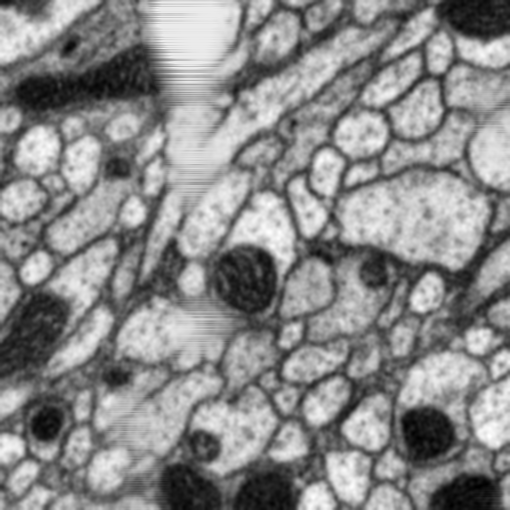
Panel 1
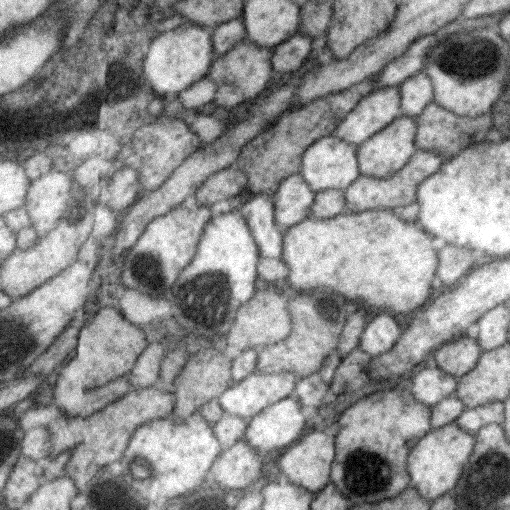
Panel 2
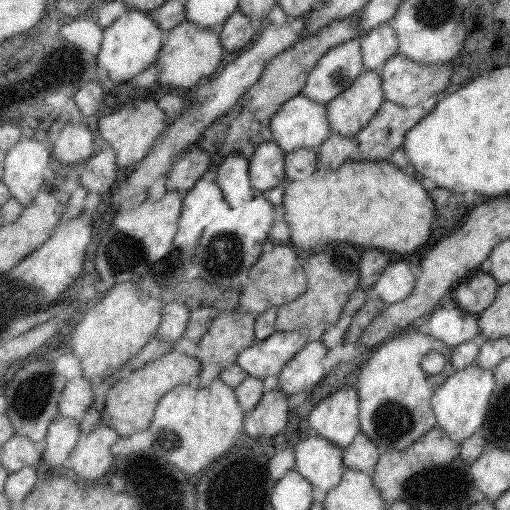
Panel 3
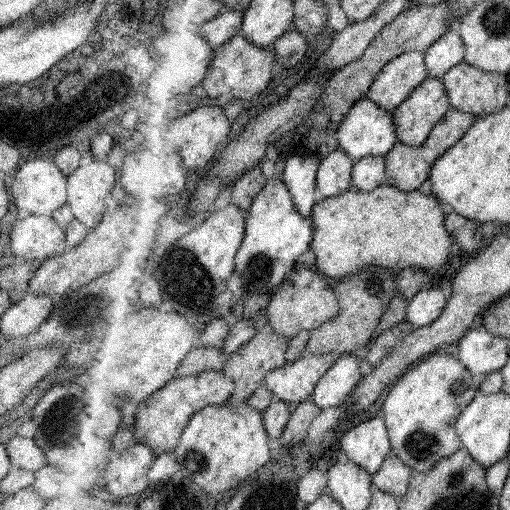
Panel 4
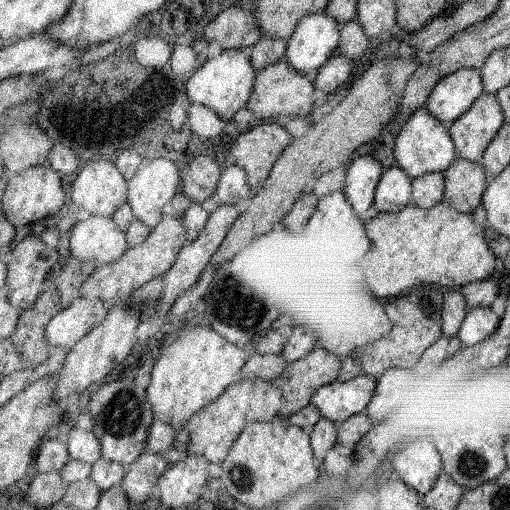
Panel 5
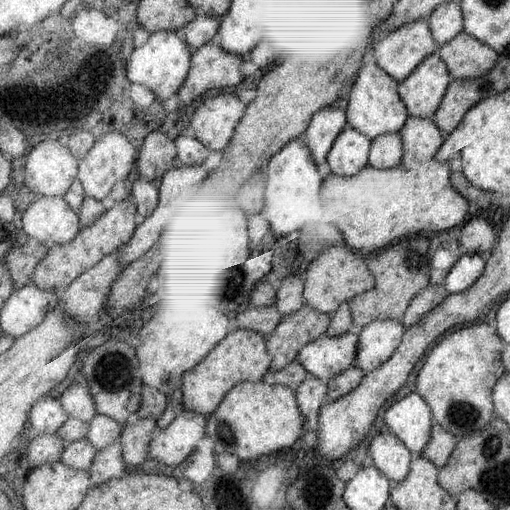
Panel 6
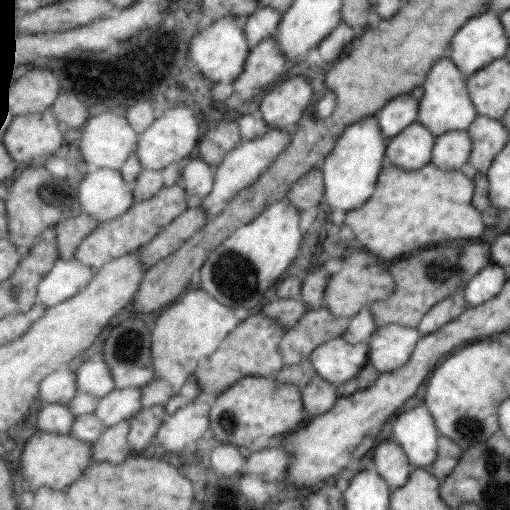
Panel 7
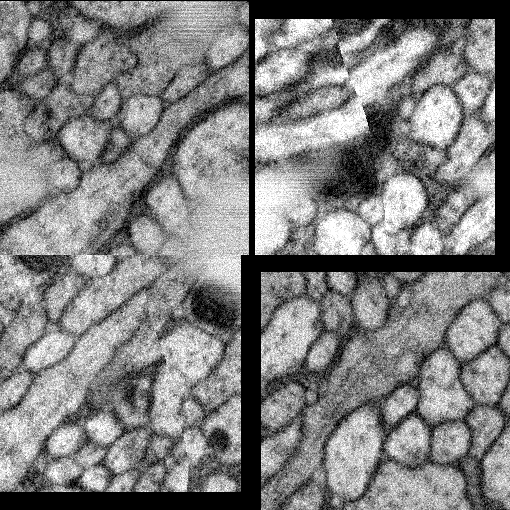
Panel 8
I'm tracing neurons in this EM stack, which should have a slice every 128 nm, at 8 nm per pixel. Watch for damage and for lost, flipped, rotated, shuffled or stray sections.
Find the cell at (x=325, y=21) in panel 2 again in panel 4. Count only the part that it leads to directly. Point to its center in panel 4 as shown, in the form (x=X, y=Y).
(x=312, y=18)

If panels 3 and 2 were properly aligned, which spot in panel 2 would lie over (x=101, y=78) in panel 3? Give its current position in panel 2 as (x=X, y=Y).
(x=145, y=96)

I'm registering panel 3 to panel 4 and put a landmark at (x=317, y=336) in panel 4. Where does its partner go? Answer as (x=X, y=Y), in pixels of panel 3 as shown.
(x=295, y=314)

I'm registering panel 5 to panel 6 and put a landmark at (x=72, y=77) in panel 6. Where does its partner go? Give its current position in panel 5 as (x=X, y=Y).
(x=133, y=103)

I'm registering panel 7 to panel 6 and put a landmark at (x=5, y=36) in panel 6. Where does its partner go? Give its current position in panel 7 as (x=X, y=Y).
(x=69, y=0)

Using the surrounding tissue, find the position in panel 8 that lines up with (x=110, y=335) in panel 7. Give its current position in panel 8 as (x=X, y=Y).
(x=101, y=388)

